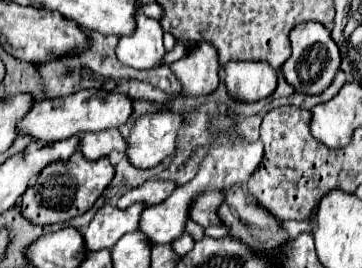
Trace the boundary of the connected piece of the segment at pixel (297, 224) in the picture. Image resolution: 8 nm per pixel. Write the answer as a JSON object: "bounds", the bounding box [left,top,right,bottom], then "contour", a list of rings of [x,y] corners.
{"bounds":[280,210,316,238],"contour":[[[316,210],[313,212],[309,220],[304,221],[281,221],[280,227],[286,231],[291,238],[296,238],[301,234],[301,232],[311,232],[313,229],[313,224],[315,220]]]}

